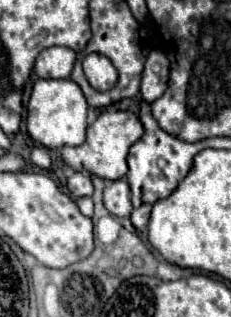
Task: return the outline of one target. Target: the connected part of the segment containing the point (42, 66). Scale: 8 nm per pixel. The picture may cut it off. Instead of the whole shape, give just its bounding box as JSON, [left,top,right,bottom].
[34,46,76,78]

